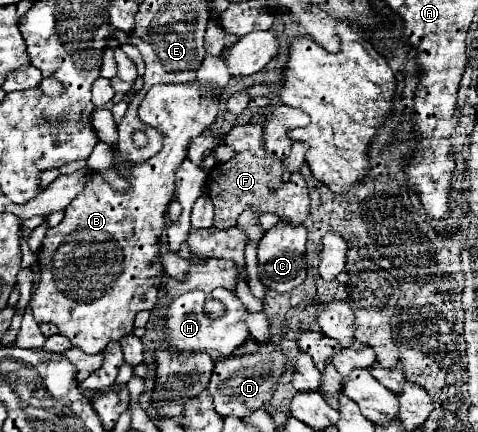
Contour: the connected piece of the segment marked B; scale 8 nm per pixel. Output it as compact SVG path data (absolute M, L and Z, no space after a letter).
M198 81L182 85L154 85L142 101L142 123L158 129L164 137L160 153L146 159L144 163L126 165L126 159L120 157L114 149L114 167L116 171L130 181L130 187L120 195L110 183L102 177L100 171L94 173L94 181L66 207L66 217L60 225L48 229L42 247L38 251L40 283L32 293L32 315L36 321L54 323L60 329L60 335L68 337L74 347L80 347L84 353L100 353L110 341L120 341L132 333L132 321L138 311L154 309L158 303L158 285L162 285L164 269L158 265L158 241L164 231L164 215L168 203L174 195L176 171L188 155L188 145L194 137L210 129L218 115L222 93L216 93L212 87L200 89Z

